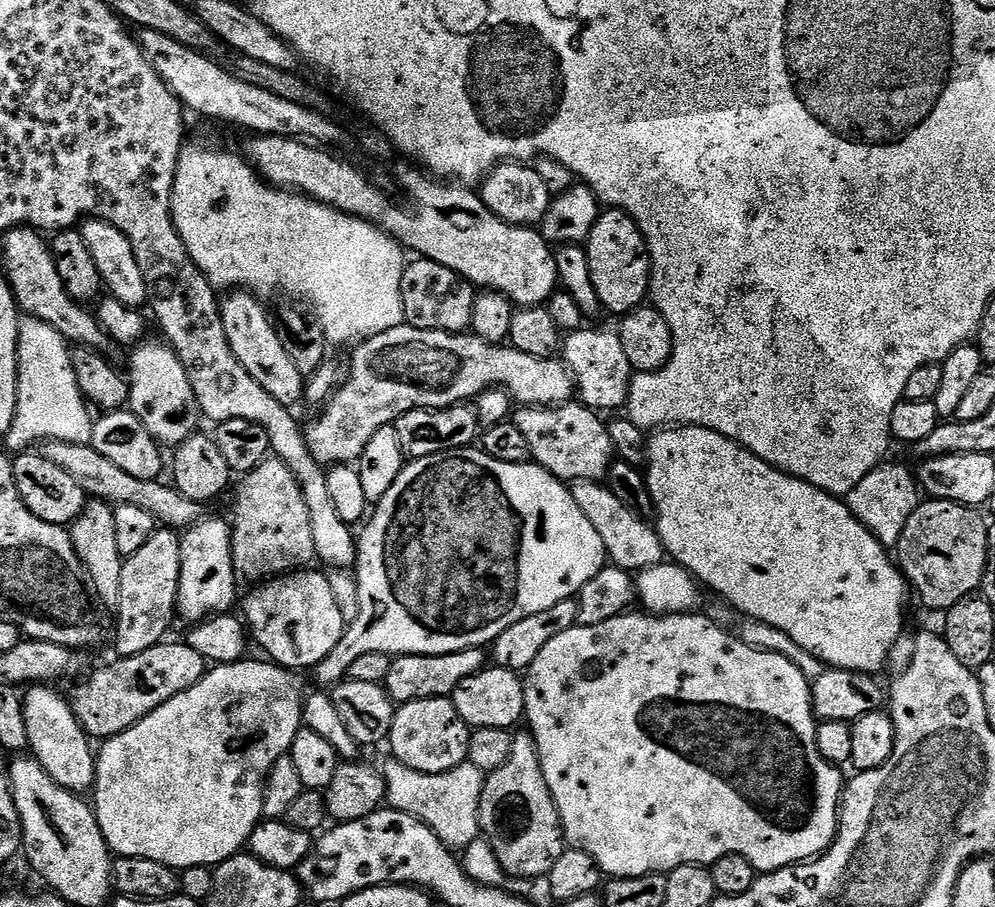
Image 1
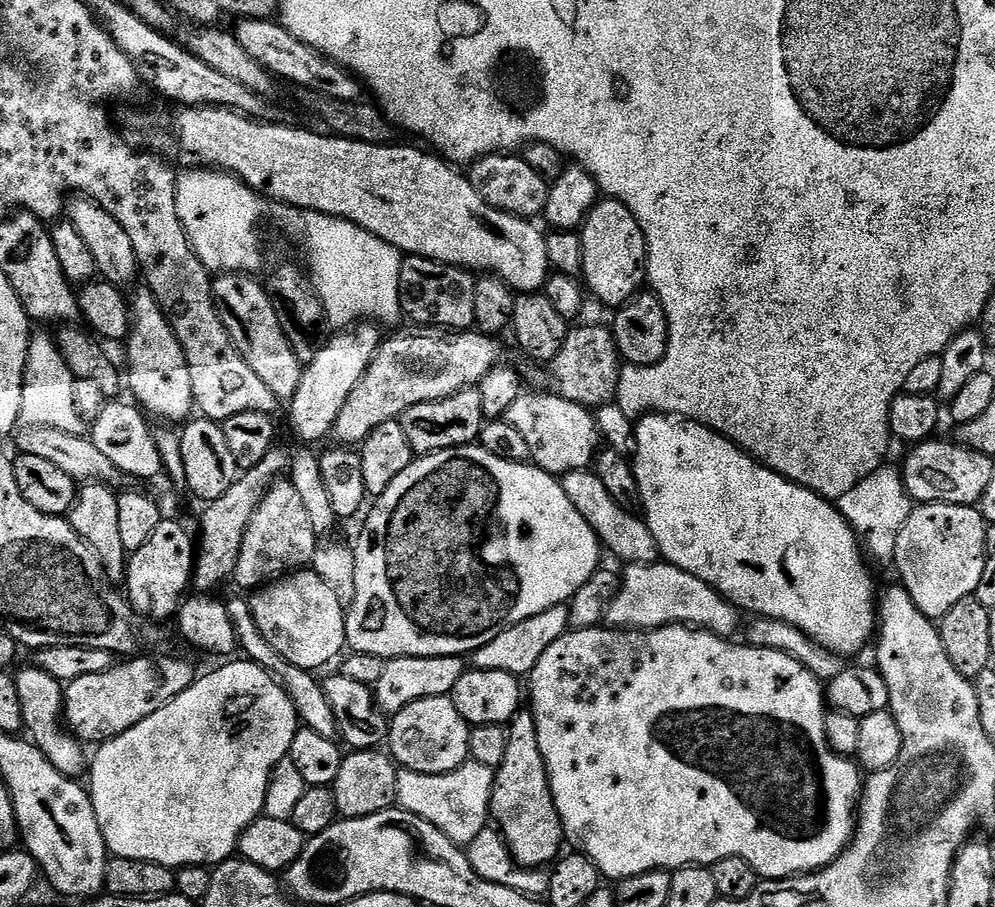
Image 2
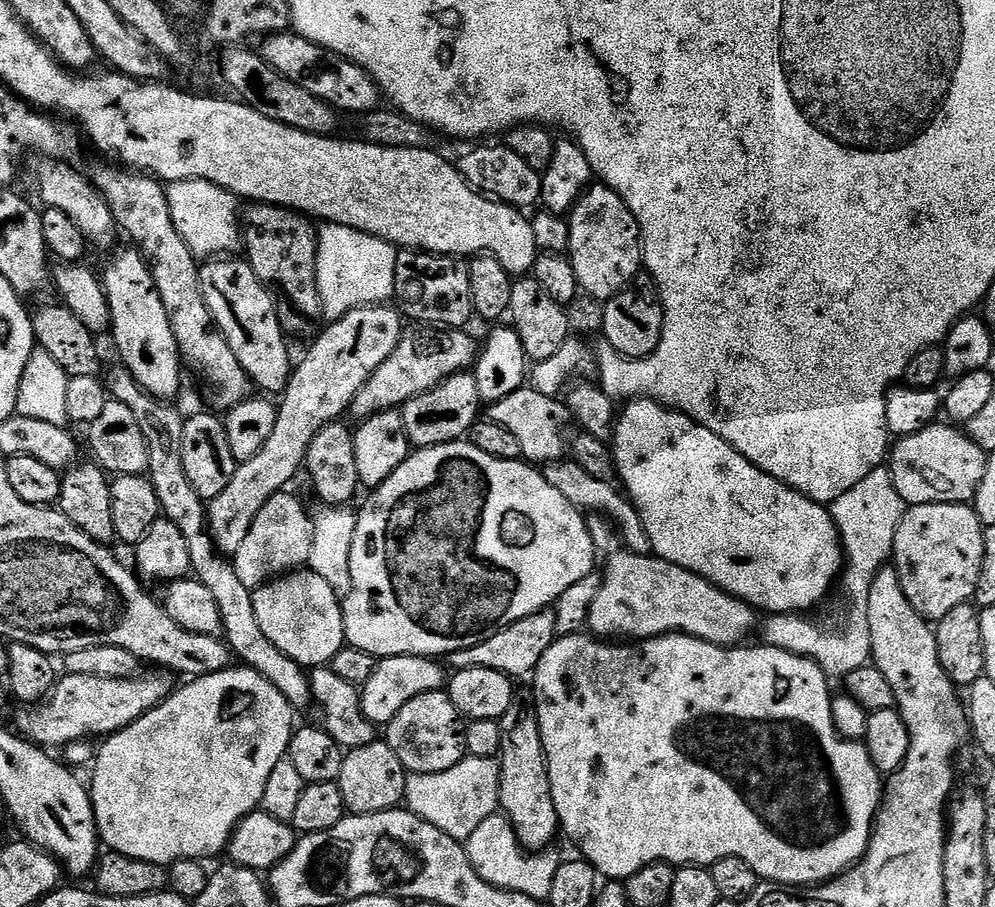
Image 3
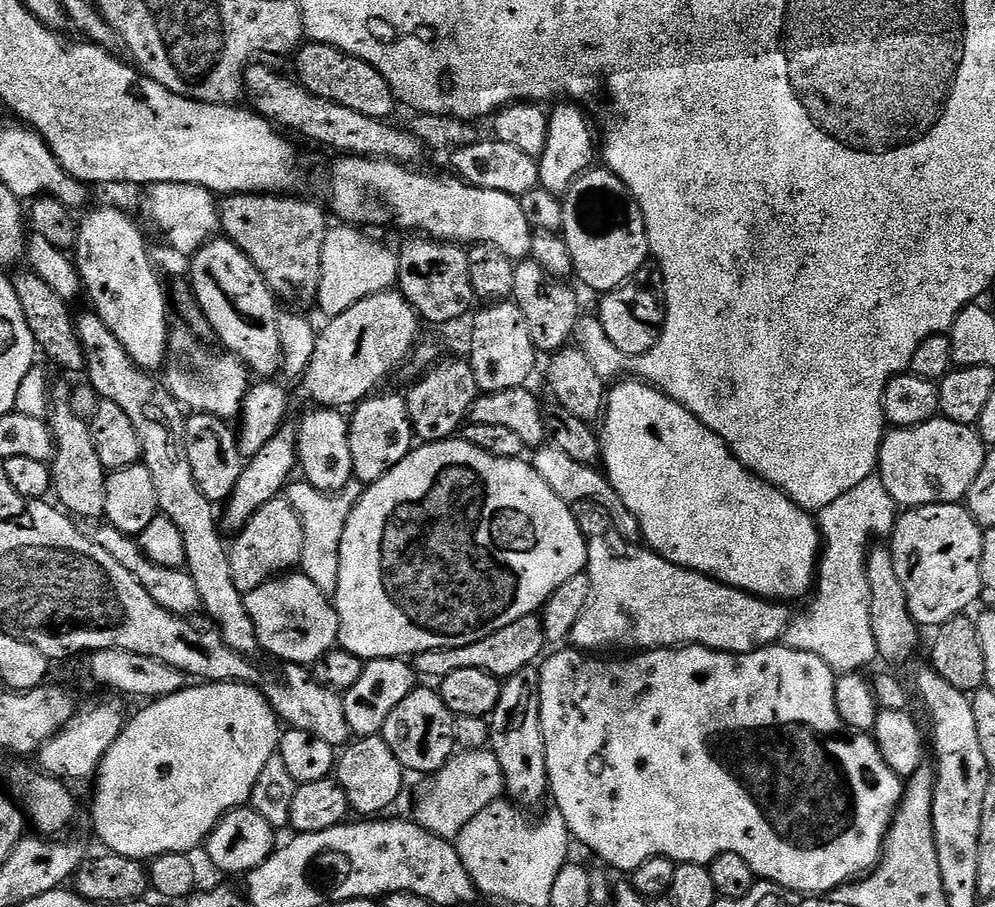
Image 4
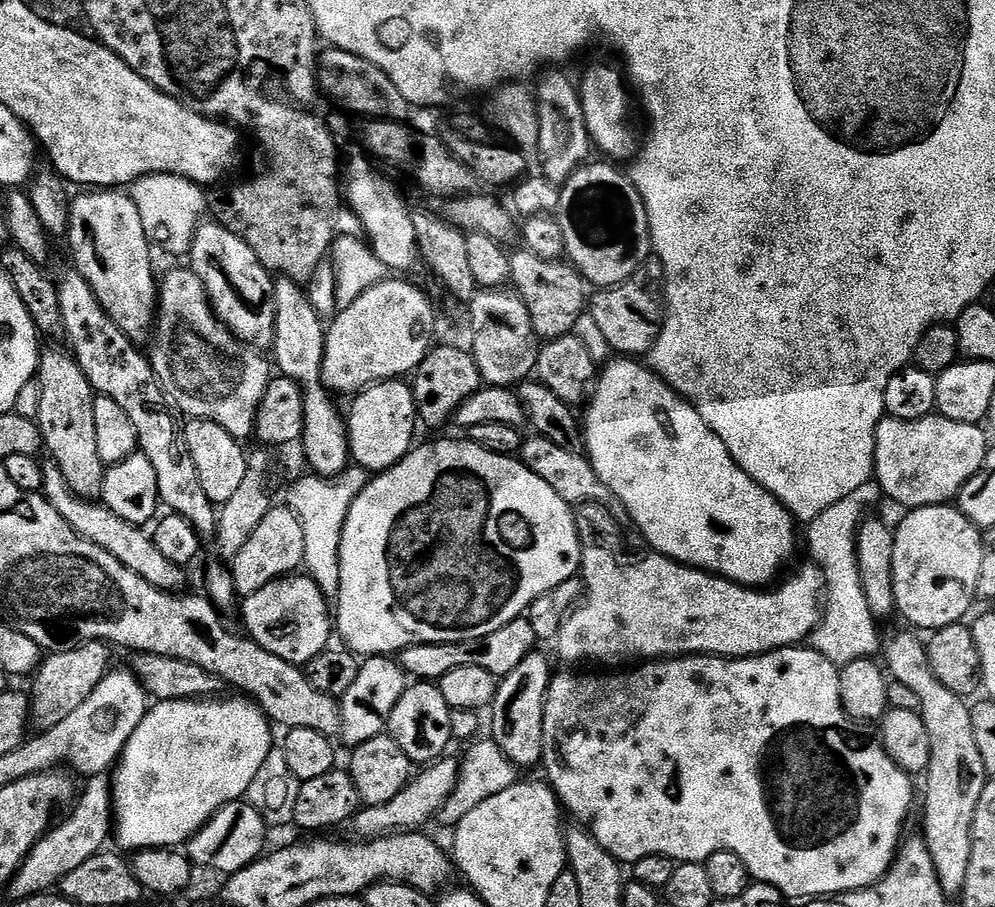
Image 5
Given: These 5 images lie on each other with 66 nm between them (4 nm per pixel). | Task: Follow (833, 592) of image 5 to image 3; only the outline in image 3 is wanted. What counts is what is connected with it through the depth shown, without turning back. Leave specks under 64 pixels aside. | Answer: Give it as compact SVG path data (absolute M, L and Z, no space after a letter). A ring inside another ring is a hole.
M881 466L870 470L858 486L853 486L842 494L830 506L832 520L836 523L836 529L840 535L840 544L844 548L844 567L842 569L842 584L844 580L844 600L848 605L840 616L837 624L823 624L820 620L811 620L813 617L808 614L776 614L764 624L763 643L769 648L786 650L795 656L806 658L814 662L822 669L825 676L829 678L843 678L854 674L854 670L869 667L872 659L872 647L870 646L870 586L874 586L874 578L881 568L885 567L892 560L894 550L894 534L898 534L898 526L902 522L906 505L902 494L898 494L898 486L894 486L891 467Z

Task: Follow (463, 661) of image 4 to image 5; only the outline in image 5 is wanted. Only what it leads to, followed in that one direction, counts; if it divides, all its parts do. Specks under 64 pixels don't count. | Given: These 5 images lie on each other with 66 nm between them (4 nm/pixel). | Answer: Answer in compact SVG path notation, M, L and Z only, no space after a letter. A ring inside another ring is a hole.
M526 618L506 622L502 630L494 630L494 634L486 634L486 638L467 640L461 644L419 644L402 649L398 653L398 663L402 671L420 682L439 682L450 670L458 670L458 666L482 666L482 670L490 670L497 678L502 678L522 662L537 647L538 641L534 629Z

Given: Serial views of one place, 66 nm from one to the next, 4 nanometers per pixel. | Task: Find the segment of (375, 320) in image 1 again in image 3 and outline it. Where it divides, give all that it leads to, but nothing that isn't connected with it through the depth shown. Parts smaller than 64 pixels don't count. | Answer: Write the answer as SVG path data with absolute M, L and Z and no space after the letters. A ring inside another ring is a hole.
M177 180L169 183L166 188L168 194L168 206L174 220L174 226L178 234L186 242L186 246L200 258L216 258L221 254L232 254L235 248L239 249L242 244L242 229L238 219L238 198L225 188L214 186L205 180ZM325 223L316 242L316 281L320 307L329 321L341 320L348 312L365 306L380 306L393 299L394 260L384 256L383 240L365 232L354 232L341 224Z

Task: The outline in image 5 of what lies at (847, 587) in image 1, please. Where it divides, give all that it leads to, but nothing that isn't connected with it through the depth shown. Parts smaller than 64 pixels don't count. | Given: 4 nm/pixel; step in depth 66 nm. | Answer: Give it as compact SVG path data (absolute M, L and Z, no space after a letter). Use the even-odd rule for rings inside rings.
M636 358L609 359L603 365L587 397L586 407L583 409L584 416L582 412L582 444L585 449L588 447L586 455L592 464L594 474L598 474L600 481L615 494L618 503L628 512L628 520L636 523L637 530L644 535L644 540L648 543L645 545L651 551L661 552L662 555L669 556L671 560L676 560L679 564L686 564L689 568L699 568L702 572L710 572L713 576L722 576L725 580L743 584L745 588L771 585L796 548L797 521L788 513L786 506L782 506L782 502L774 498L774 494L770 494L761 484L754 482L754 478L750 478L750 474L746 474L746 470L742 470L738 462L730 458L730 450L726 450L726 446L722 446L722 438L718 438L718 434L714 434L714 430L710 430L710 426L702 422L702 414L698 414L696 407L684 399L680 393L675 392L662 377L656 375L647 363L644 363L645 365L640 363L644 362Z

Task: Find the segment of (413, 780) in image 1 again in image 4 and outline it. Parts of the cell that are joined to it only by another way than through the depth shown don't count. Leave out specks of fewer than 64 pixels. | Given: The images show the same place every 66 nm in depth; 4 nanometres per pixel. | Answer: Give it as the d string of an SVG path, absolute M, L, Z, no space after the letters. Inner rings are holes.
M479 748L473 752L460 750L431 777L432 780L420 792L416 800L414 819L428 832L443 840L455 841L460 831L486 806L505 795L504 774L498 758L490 751Z

